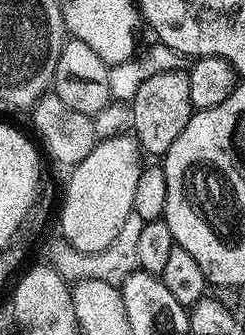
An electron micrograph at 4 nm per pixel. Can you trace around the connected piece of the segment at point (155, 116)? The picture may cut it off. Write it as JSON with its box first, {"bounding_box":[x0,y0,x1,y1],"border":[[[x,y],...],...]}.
{"bounding_box":[130,70,193,157],"border":[[[186,70],[158,72],[149,77],[139,89],[135,98],[130,100],[131,125],[135,142],[144,152],[156,157],[167,154],[169,145],[181,137],[181,129],[189,125],[193,108],[189,101],[189,74]]]}

